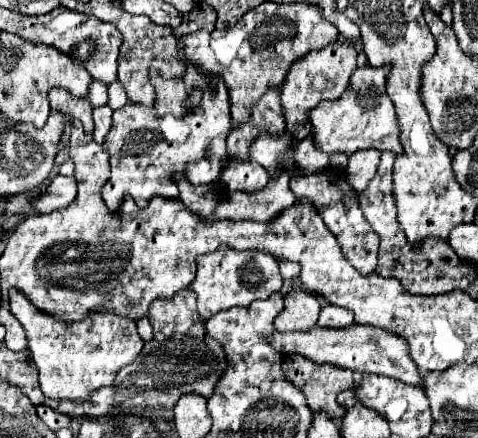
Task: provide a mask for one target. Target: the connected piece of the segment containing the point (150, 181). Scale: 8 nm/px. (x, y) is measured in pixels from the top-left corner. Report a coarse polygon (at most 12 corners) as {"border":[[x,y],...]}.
{"border":[[150,71],[152,107],[114,111],[104,201],[178,198],[218,181],[228,89]]}

